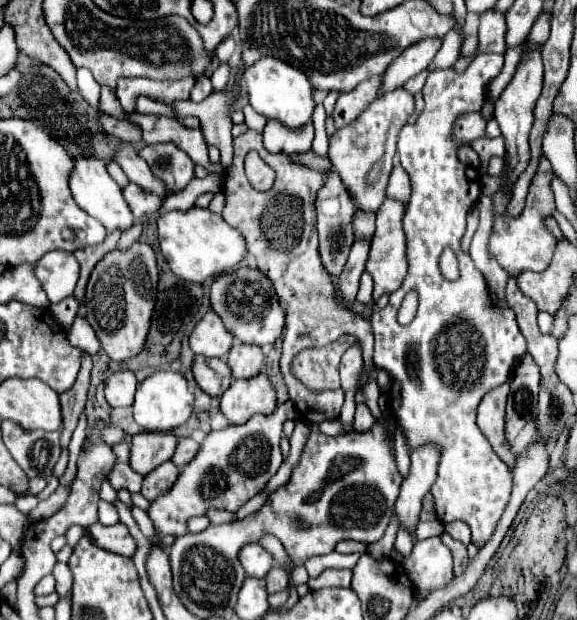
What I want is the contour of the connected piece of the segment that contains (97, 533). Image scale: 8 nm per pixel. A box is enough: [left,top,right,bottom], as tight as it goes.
[86,522,136,556]

